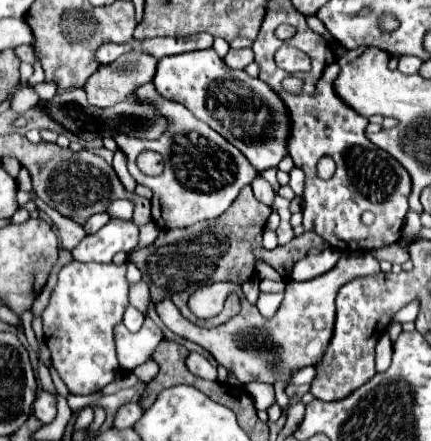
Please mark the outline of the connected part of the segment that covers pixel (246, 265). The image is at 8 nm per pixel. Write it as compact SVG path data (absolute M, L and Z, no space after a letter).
M247 185L221 217L201 221L185 229L163 229L153 245L133 253L133 263L141 269L143 281L151 289L151 301L159 303L163 299L171 299L189 321L201 327L217 327L225 323L225 317L219 315L213 319L197 319L189 311L187 299L203 283L235 279L243 283L253 277L255 261L263 255L261 233L269 215L271 209L257 201L251 187Z

